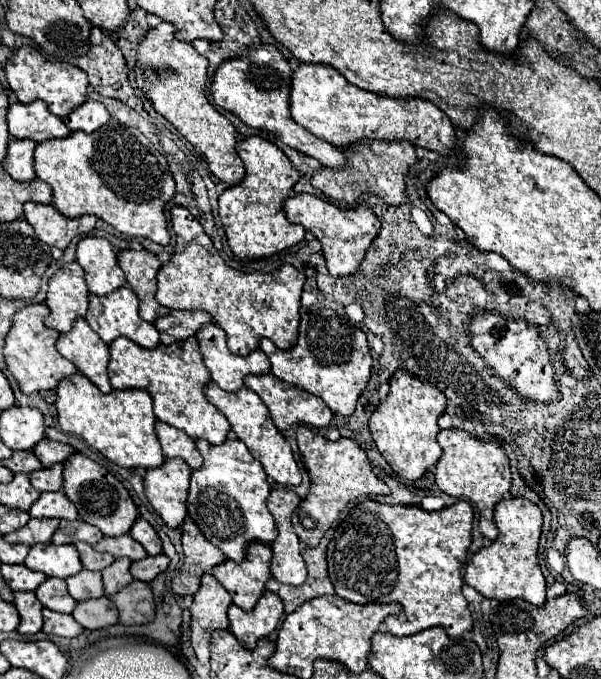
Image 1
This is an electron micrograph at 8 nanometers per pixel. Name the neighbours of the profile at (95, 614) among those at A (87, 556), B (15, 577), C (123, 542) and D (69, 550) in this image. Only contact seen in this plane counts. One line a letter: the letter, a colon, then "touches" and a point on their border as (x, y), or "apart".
A: apart
B: apart
C: apart
D: apart

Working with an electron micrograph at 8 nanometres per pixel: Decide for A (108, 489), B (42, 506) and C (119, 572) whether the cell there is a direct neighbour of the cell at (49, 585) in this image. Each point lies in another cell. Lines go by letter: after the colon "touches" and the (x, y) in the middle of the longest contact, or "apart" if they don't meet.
A: apart
B: apart
C: apart

